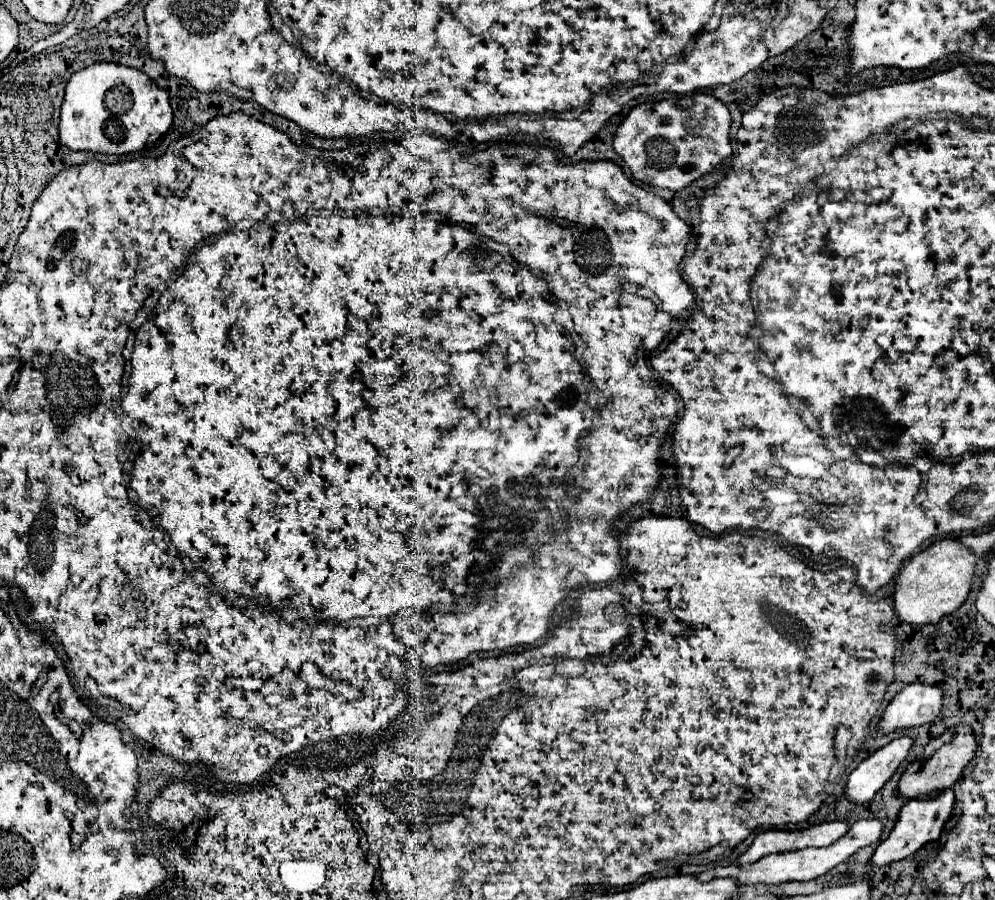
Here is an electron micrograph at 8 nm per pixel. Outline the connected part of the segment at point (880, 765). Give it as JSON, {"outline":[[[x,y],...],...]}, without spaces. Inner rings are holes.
{"outline":[[[896,738],[890,744],[878,748],[874,754],[864,758],[856,770],[848,776],[844,794],[854,804],[864,804],[874,798],[874,794],[886,784],[900,762],[908,756],[912,738]]]}

